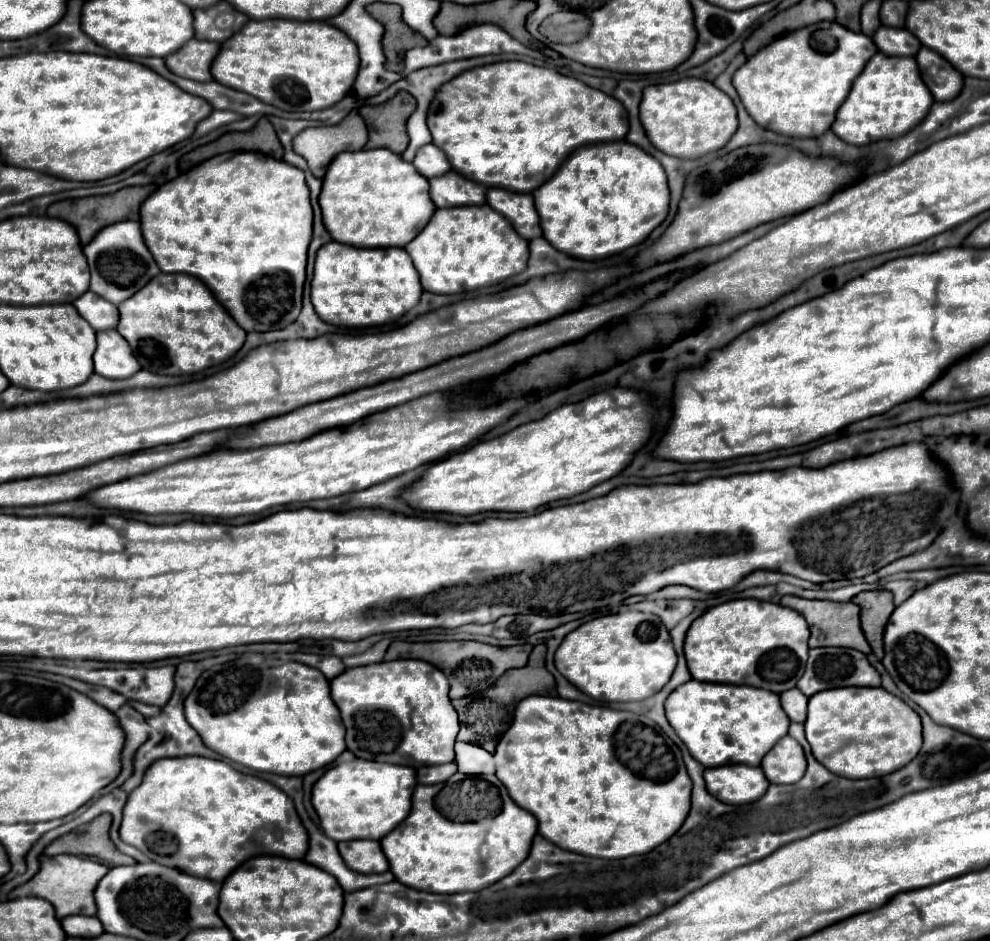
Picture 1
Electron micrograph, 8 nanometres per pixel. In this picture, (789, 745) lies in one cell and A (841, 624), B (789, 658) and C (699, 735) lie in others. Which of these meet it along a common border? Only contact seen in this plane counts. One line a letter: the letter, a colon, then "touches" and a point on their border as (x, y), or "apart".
A: apart
B: apart
C: touches (771, 747)

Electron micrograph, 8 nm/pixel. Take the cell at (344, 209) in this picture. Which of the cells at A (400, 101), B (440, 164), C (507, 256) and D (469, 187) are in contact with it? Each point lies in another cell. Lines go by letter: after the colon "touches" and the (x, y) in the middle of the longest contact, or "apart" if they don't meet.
A: touches (385, 148)
B: touches (419, 172)
C: touches (421, 229)
D: touches (430, 196)

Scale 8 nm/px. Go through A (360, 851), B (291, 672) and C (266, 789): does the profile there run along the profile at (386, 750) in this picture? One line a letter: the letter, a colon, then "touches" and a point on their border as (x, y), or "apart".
A: apart
B: touches (339, 712)
C: apart

